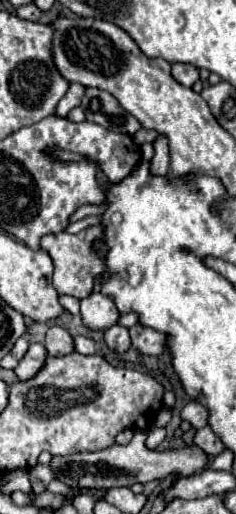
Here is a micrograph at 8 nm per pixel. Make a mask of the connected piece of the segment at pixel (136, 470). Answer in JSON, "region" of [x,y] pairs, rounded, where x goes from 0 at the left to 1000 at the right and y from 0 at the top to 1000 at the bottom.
{"region":[[[572,837],[564,856],[538,868],[479,864],[445,875],[394,875],[394,879],[326,879],[292,887],[225,887],[208,903],[157,903],[123,914],[131,953],[174,961],[199,953],[199,942],[242,930],[292,946],[394,946],[394,949],[504,949],[504,946],[555,946],[572,938],[640,938],[682,934],[725,918],[750,918],[750,926],[801,926],[826,918],[852,918],[877,903],[877,883],[860,875],[835,875],[835,868],[775,868],[758,875],[631,875],[614,868],[623,837]]]}

